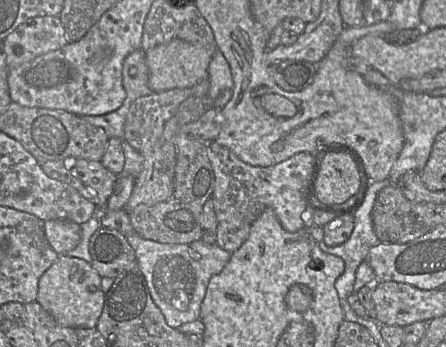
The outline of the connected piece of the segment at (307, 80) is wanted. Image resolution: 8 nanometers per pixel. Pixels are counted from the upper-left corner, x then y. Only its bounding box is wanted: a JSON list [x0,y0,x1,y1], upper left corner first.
[269,60,317,92]

